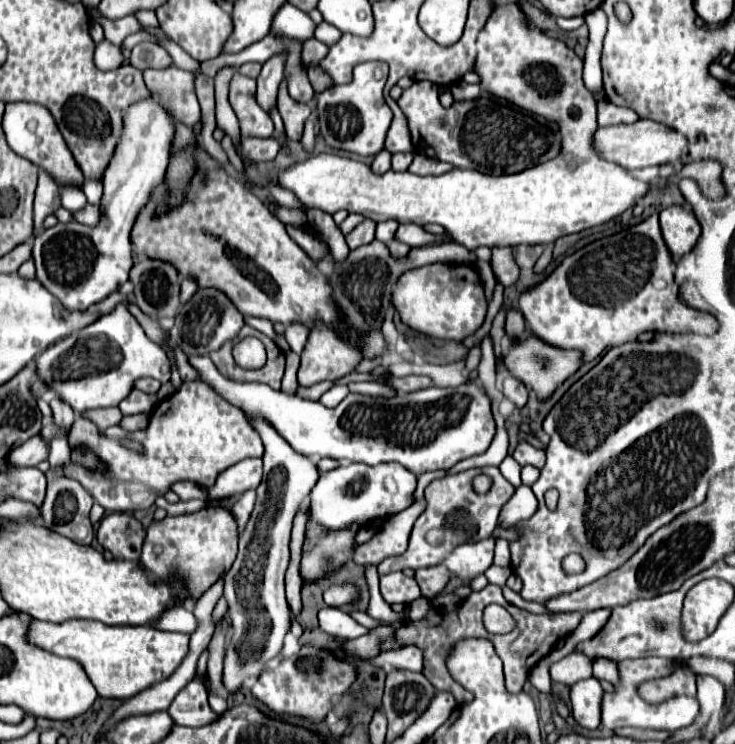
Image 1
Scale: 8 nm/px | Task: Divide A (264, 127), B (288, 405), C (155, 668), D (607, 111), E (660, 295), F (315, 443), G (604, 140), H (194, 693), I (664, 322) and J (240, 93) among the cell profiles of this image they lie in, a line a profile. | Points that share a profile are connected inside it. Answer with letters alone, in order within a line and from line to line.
A J
B F
C
D
E I
G
H

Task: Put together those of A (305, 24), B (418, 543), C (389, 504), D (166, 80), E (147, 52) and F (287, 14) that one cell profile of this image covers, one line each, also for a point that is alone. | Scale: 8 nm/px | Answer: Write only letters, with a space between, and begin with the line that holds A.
A F
B
C
D
E

